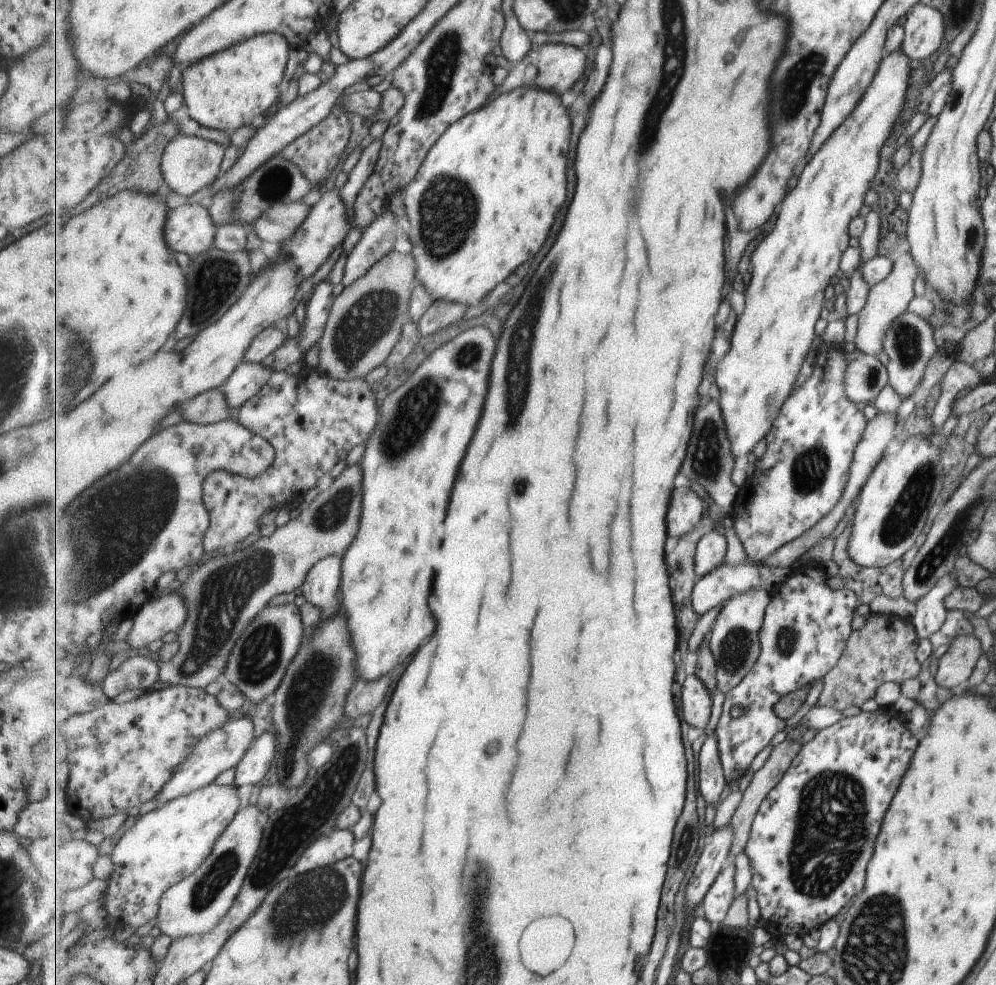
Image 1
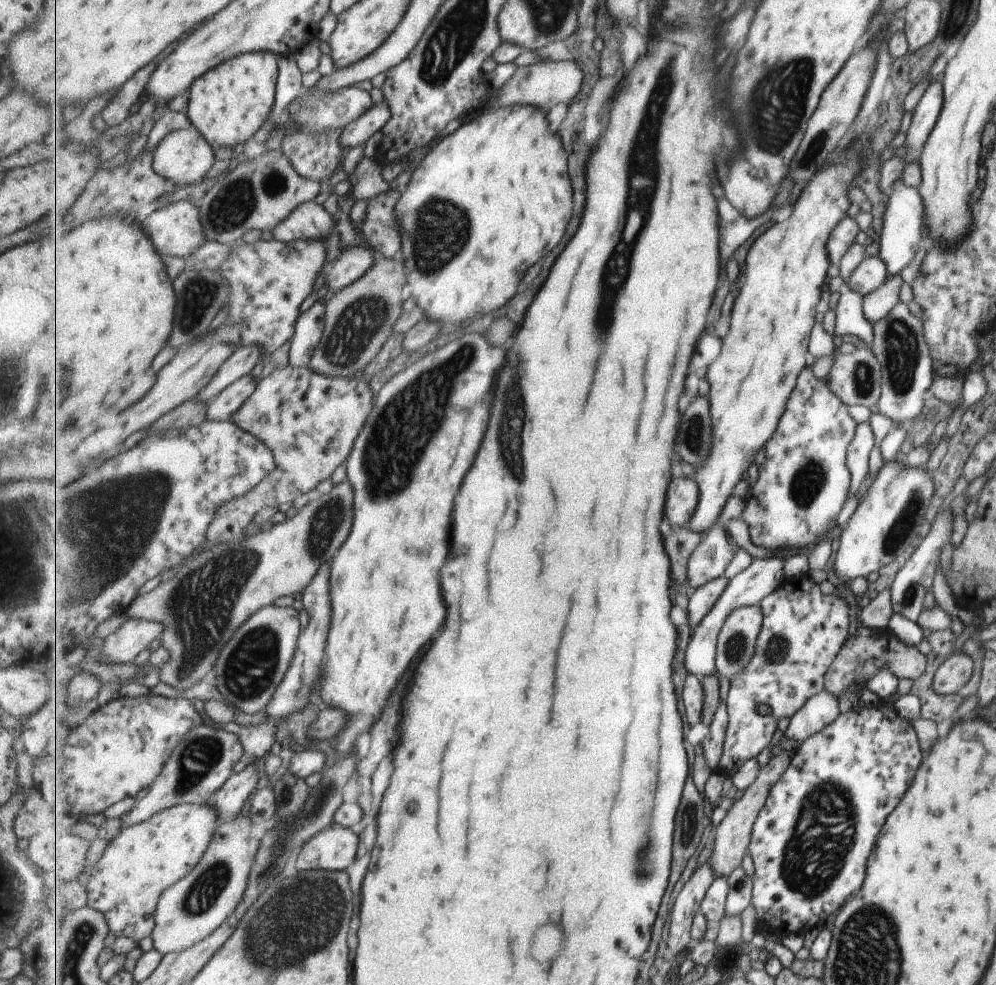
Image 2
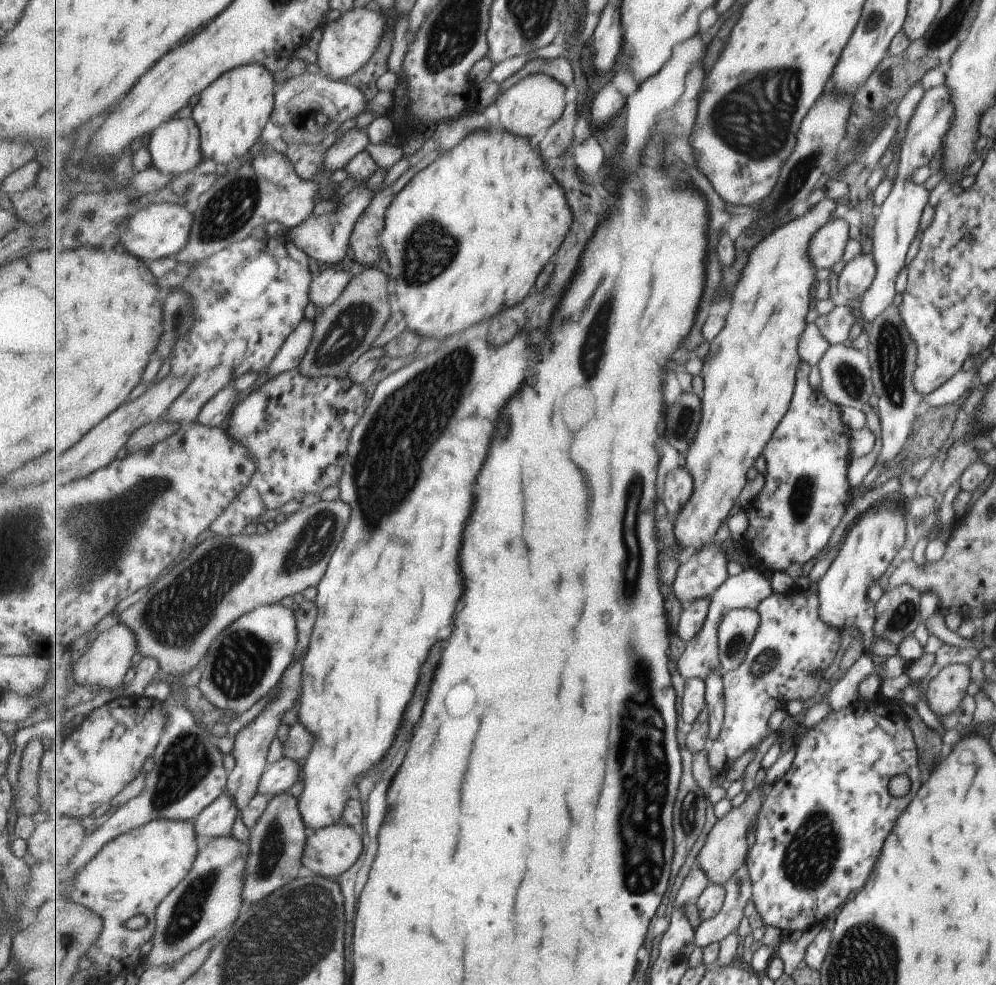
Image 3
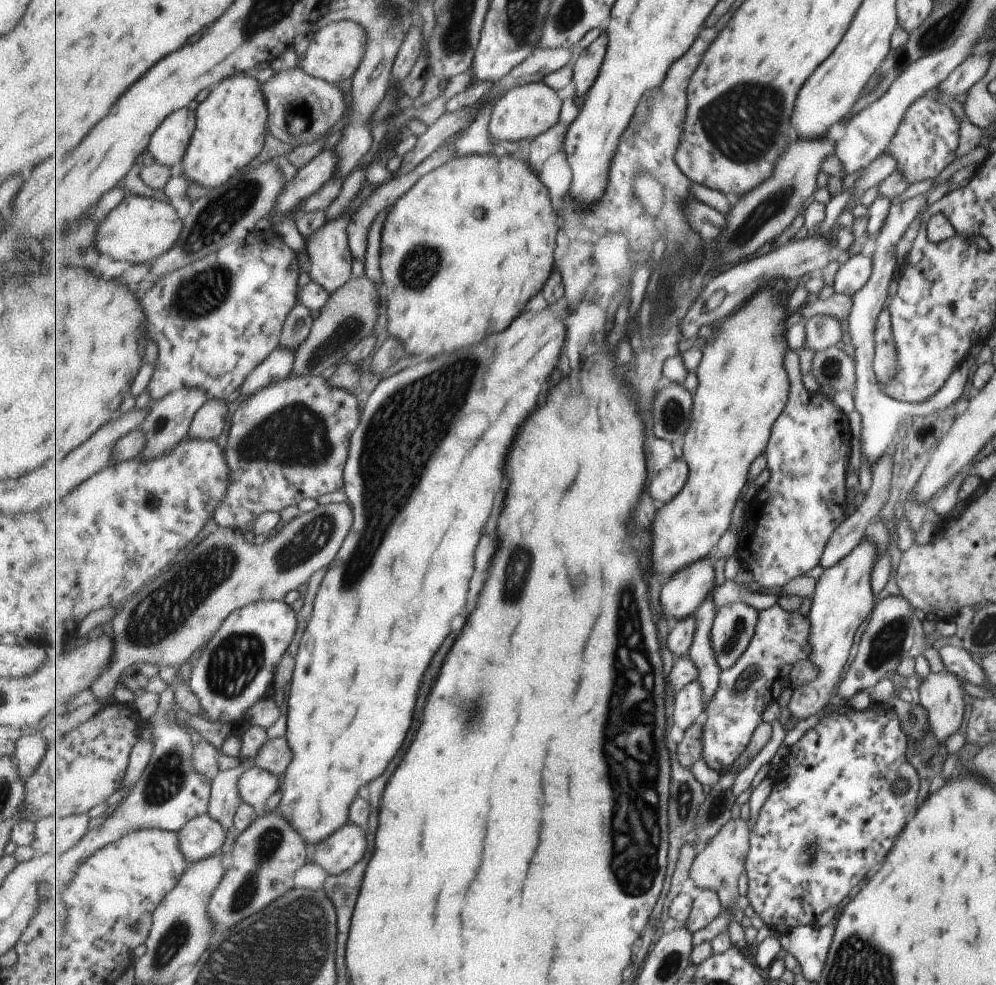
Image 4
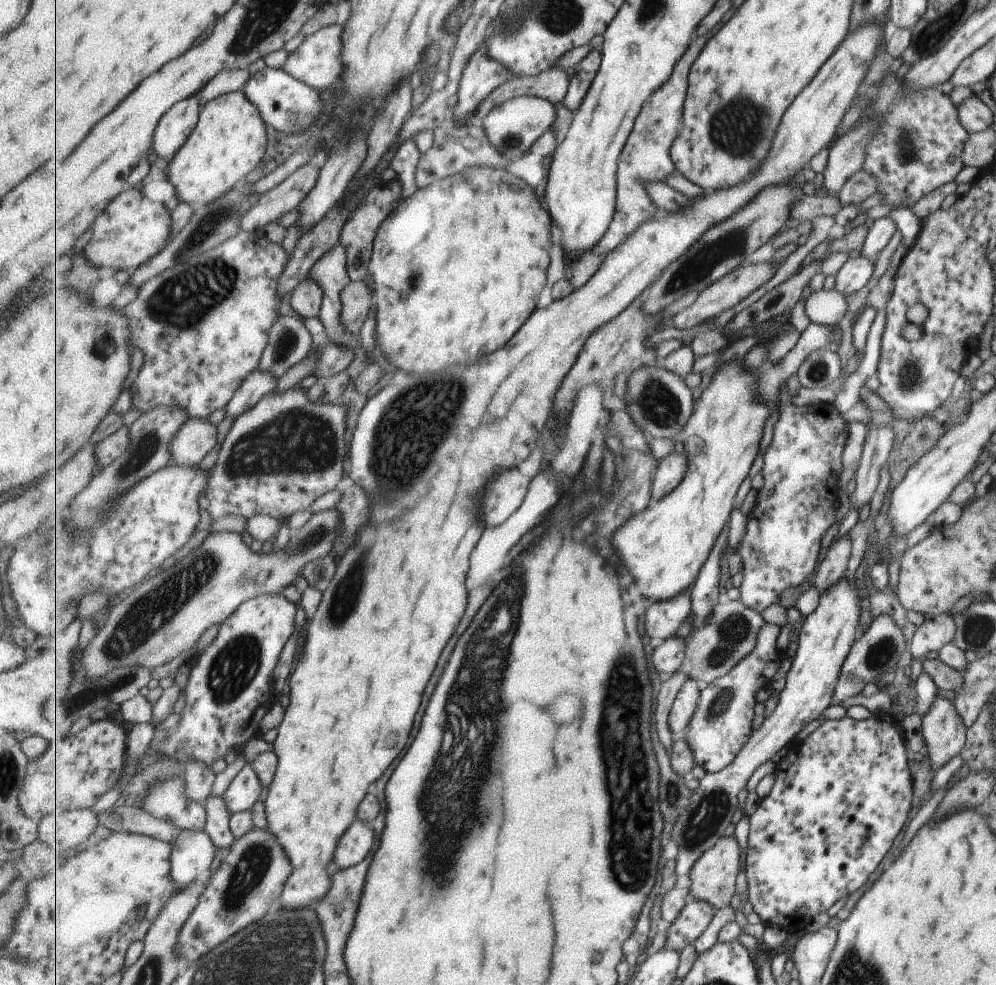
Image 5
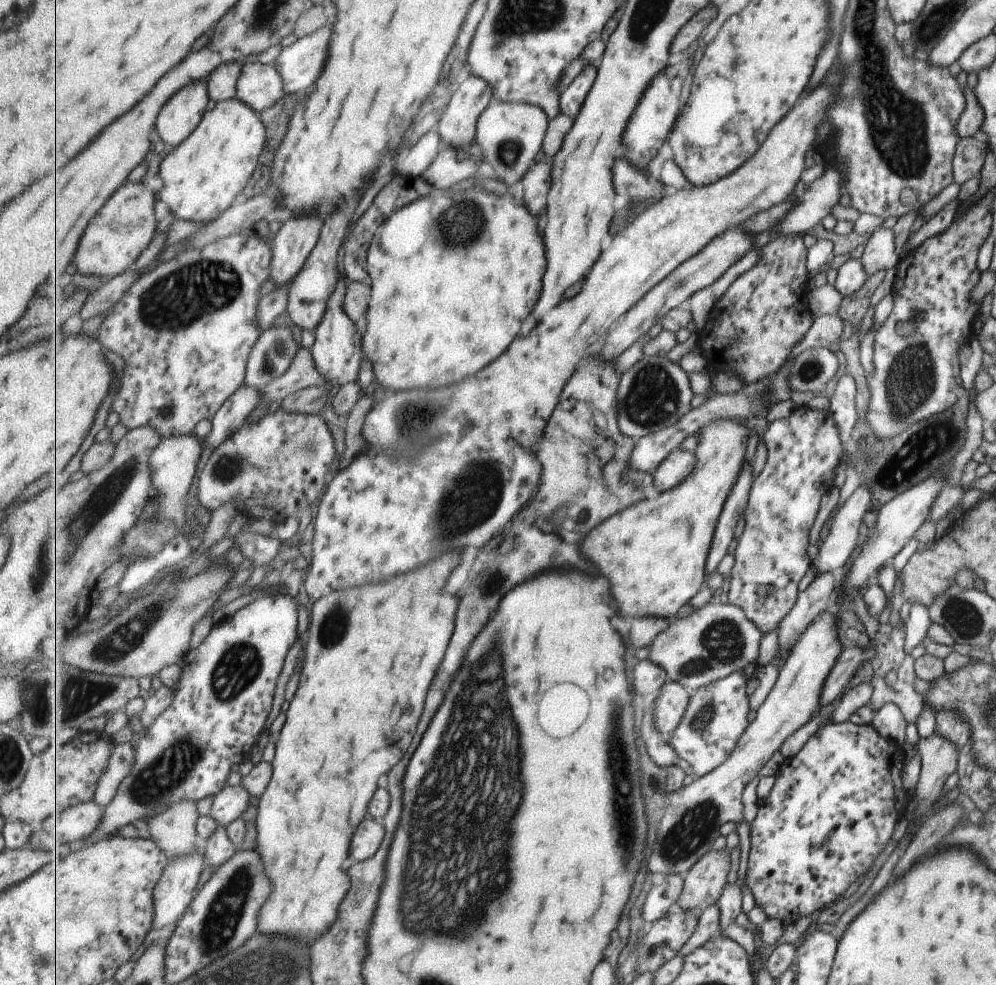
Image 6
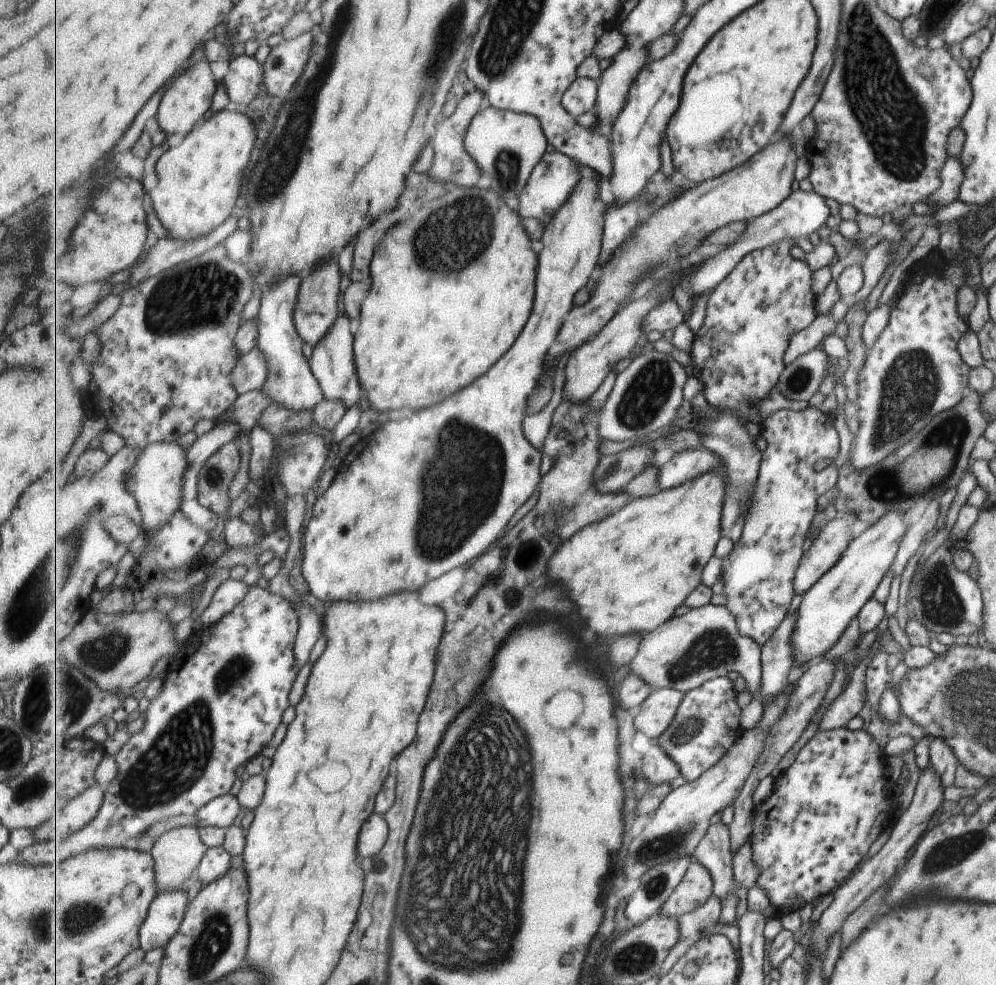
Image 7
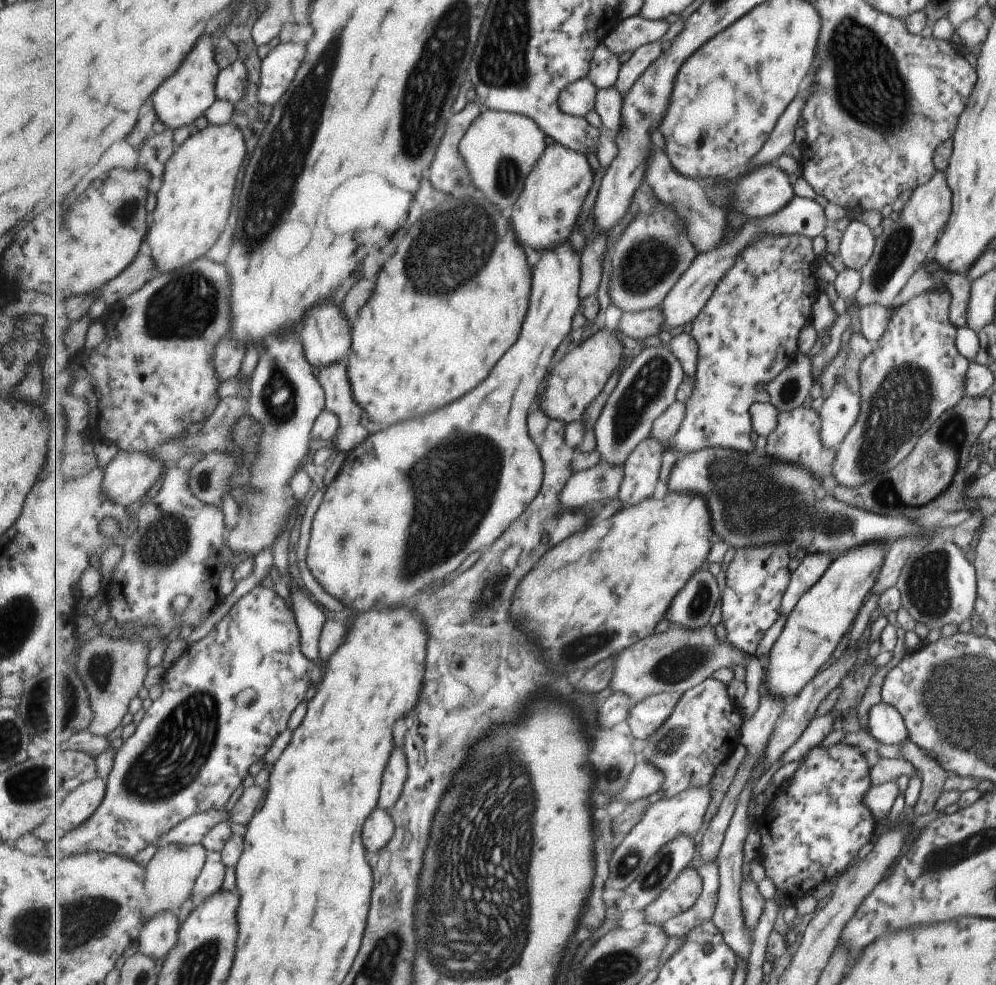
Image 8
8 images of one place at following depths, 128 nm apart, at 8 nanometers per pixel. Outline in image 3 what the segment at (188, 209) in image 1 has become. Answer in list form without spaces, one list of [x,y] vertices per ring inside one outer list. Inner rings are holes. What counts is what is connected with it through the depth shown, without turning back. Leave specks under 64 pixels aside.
[[[141,204],[127,219],[127,230],[123,232],[117,246],[127,248],[127,252],[131,252],[133,256],[141,258],[147,264],[161,258],[175,258],[189,244],[193,218],[195,214],[189,212],[184,204]]]

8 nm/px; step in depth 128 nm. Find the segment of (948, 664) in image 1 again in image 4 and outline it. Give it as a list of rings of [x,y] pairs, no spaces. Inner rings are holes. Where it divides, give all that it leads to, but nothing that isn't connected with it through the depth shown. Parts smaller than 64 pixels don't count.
[[[941,670],[919,678],[918,703],[925,709],[927,724],[939,744],[958,732],[963,720],[963,678]]]

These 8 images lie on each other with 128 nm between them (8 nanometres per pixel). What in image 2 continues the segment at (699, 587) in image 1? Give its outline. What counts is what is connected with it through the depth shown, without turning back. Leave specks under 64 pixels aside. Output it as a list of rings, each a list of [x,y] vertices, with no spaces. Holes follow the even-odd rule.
[[[723,575],[721,578],[715,578],[713,582],[693,590],[688,601],[687,618],[689,624],[686,628],[687,631],[692,631],[709,614],[709,611],[727,590],[729,582],[731,580]]]

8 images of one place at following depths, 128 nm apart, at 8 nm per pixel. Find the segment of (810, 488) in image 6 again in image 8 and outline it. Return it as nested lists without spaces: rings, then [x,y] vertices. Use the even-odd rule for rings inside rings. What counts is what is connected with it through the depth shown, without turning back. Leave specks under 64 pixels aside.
[[[807,404],[801,405],[795,410],[783,411],[778,416],[777,428],[767,437],[765,452],[771,458],[777,458],[781,462],[789,462],[789,464],[797,464],[805,470],[809,470],[813,474],[813,478],[817,478],[819,482],[827,484],[831,483],[831,476],[825,478],[823,468],[831,464],[831,460],[836,460],[835,450],[833,448],[824,448],[820,438],[821,422],[817,420],[817,414],[813,412],[813,408]],[[765,544],[739,548],[725,570],[726,589],[720,609],[726,638],[749,656],[757,652],[759,642],[781,616],[781,603],[793,573],[789,571],[790,545]]]

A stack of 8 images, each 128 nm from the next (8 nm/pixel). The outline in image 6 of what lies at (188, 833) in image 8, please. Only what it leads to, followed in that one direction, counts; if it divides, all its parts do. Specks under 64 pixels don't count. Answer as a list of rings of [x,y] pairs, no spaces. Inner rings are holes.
[[[242,783],[235,786],[225,786],[214,798],[210,808],[210,816],[221,826],[229,826],[231,822],[240,819],[243,812],[251,804],[251,794]]]

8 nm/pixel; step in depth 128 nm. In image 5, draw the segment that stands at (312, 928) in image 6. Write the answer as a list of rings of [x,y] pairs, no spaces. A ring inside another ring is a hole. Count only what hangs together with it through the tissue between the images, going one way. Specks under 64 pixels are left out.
[[[873,22],[848,32],[839,48],[820,66],[813,80],[789,106],[781,119],[769,156],[749,180],[725,190],[706,191],[703,198],[695,198],[681,212],[645,222],[607,256],[599,272],[585,284],[585,288],[553,302],[543,312],[537,310],[537,314],[533,314],[533,318],[529,318],[529,322],[517,332],[517,338],[513,338],[505,350],[489,354],[485,362],[477,362],[477,366],[453,366],[453,370],[433,376],[397,372],[387,386],[367,400],[352,433],[347,477],[349,482],[361,484],[369,498],[373,494],[373,502],[377,502],[373,506],[377,508],[377,526],[369,526],[369,530],[365,530],[365,538],[361,538],[361,546],[357,546],[357,550],[353,546],[341,562],[335,562],[337,568],[334,576],[323,591],[323,600],[315,616],[305,628],[302,652],[289,676],[287,714],[284,713],[285,718],[278,726],[279,734],[273,745],[279,758],[279,768],[273,784],[268,787],[264,808],[267,827],[279,838],[293,864],[293,874],[289,876],[281,896],[283,908],[313,908],[327,896],[327,892],[331,892],[333,882],[327,868],[333,862],[339,840],[355,822],[357,810],[367,796],[367,788],[377,782],[393,760],[407,748],[419,706],[423,702],[423,692],[433,678],[447,642],[455,634],[467,610],[465,580],[469,574],[469,558],[472,558],[473,550],[483,536],[483,526],[475,518],[475,504],[479,504],[477,498],[481,498],[479,494],[483,492],[487,480],[497,474],[497,470],[519,466],[533,454],[553,412],[553,400],[591,334],[625,312],[627,306],[642,296],[675,260],[685,256],[707,230],[735,216],[751,204],[763,188],[793,182],[799,172],[808,167],[813,154],[823,146],[827,147],[841,116],[855,98],[859,82],[865,80],[869,64],[883,37],[883,28]],[[473,406],[497,410],[497,414],[489,418],[495,424],[487,426],[487,420],[479,422],[479,414],[473,414]],[[389,736],[399,738],[393,748],[387,746]]]

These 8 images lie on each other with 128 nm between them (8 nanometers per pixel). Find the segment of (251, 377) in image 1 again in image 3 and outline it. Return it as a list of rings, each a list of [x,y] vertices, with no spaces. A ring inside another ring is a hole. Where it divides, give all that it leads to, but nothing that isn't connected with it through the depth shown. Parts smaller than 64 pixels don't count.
[[[233,383],[227,385],[219,394],[216,394],[201,411],[197,422],[205,426],[219,427],[234,411],[239,391]]]

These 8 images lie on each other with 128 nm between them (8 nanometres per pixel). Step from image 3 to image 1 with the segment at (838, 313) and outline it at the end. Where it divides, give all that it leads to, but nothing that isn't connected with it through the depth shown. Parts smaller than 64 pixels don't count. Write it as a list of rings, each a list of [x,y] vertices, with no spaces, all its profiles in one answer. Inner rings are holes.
[[[870,211],[865,217],[864,217],[864,228],[861,232],[861,235],[858,237],[858,241],[859,241],[859,250],[861,251],[861,264],[859,265],[859,267],[853,272],[853,274],[851,274],[851,276],[849,277],[849,290],[847,290],[847,293],[844,294],[844,312],[846,317],[851,316],[853,314],[858,314],[862,309],[863,306],[865,305],[866,302],[866,297],[868,294],[868,288],[869,286],[863,282],[863,280],[860,278],[860,266],[867,261],[868,259],[871,259],[872,257],[876,256],[876,248],[877,248],[877,243],[879,240],[879,224],[880,224],[880,219],[878,216],[878,212],[873,212]]]

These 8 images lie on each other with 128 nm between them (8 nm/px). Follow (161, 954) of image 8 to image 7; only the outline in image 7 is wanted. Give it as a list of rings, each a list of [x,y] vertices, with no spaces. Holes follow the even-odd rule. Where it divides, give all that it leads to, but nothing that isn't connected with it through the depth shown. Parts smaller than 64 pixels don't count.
[[[187,887],[157,894],[140,930],[140,948],[147,952],[153,948],[165,949],[179,932],[188,904]]]

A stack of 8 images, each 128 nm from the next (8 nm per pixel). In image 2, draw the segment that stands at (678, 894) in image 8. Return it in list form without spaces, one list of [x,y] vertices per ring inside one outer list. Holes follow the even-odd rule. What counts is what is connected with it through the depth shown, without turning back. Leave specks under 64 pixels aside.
[[[781,750],[779,754],[772,757],[768,764],[761,768],[756,779],[745,788],[743,796],[728,811],[725,820],[712,831],[714,835],[715,848],[711,855],[710,862],[715,870],[717,877],[728,877],[736,868],[743,864],[743,858],[749,851],[752,842],[752,831],[756,824],[756,818],[768,801],[769,794],[772,793],[773,787],[784,777],[785,772],[792,764],[793,752]]]

